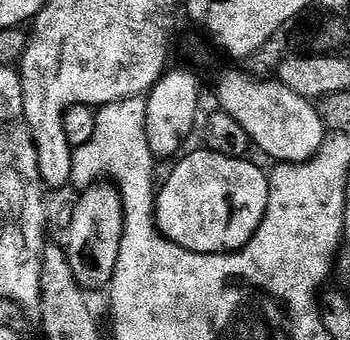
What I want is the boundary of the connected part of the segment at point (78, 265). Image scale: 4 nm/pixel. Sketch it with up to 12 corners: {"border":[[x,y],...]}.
{"border":[[107,183],[72,212],[66,253],[91,292],[112,281],[123,232]]}

